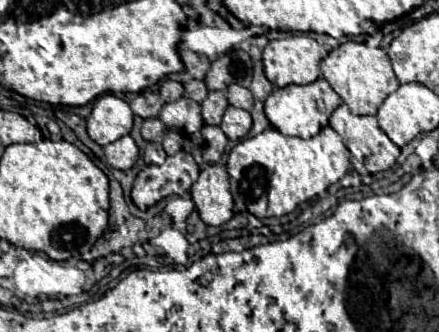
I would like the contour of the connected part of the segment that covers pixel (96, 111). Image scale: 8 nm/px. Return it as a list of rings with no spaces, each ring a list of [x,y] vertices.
[[[104,94],[94,102],[94,108],[86,118],[86,122],[88,122],[88,136],[96,144],[106,146],[130,134],[134,114],[122,98],[114,94]]]

